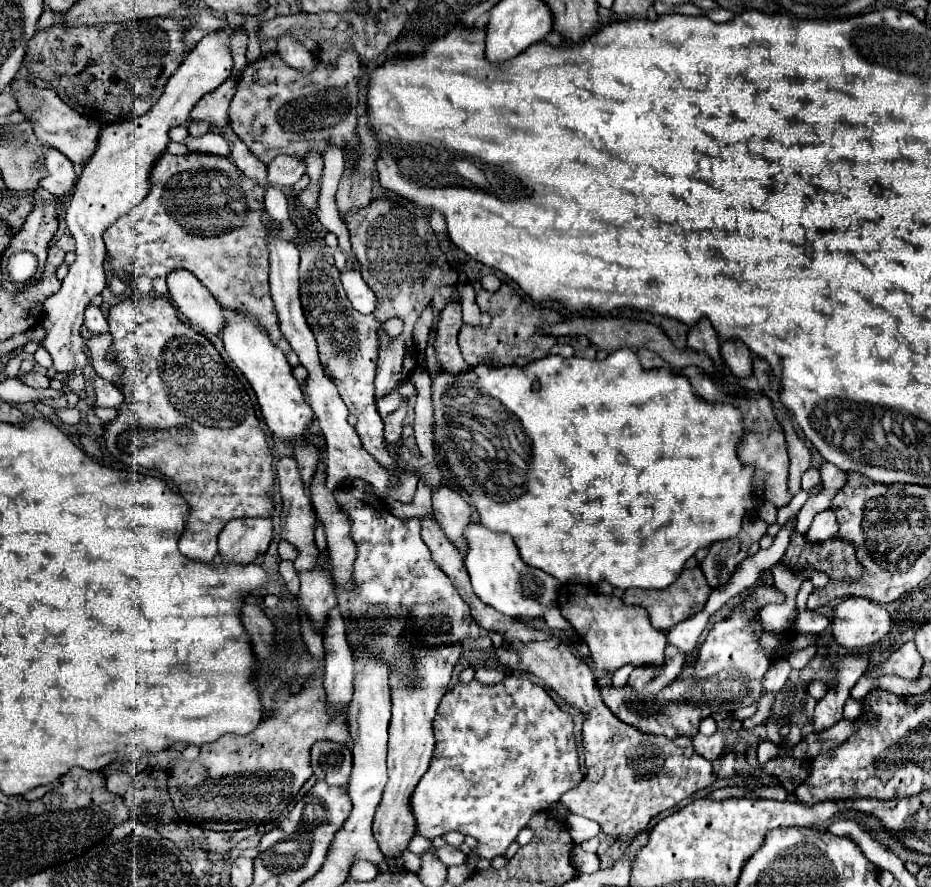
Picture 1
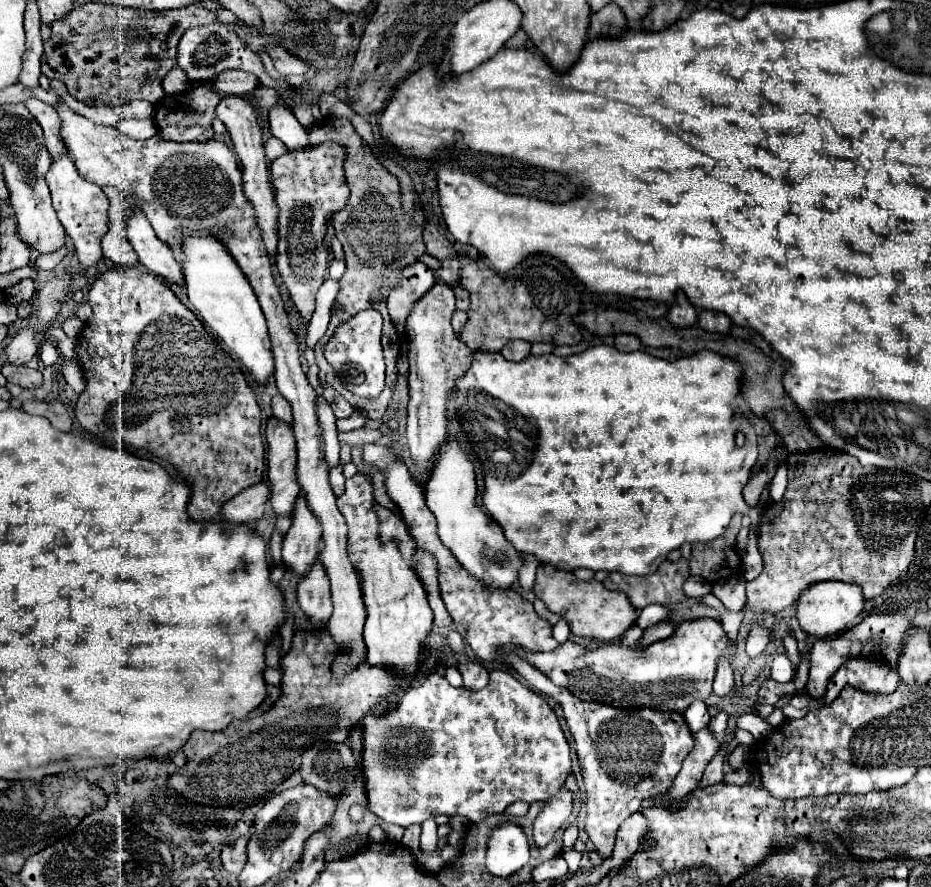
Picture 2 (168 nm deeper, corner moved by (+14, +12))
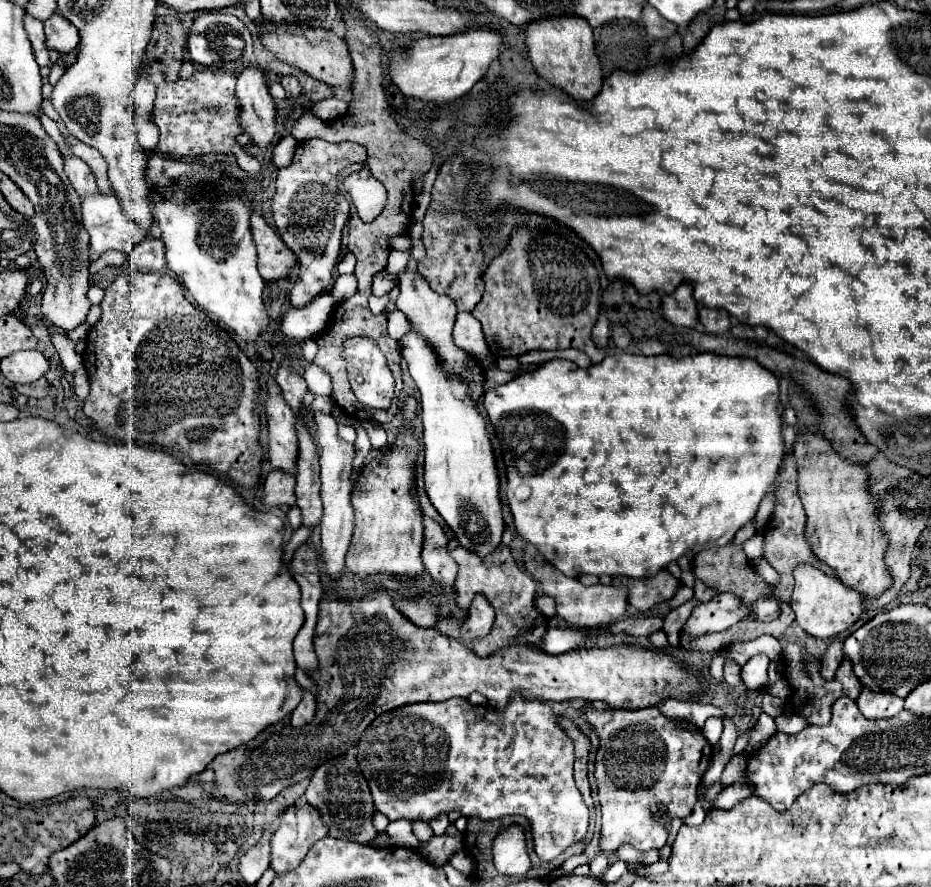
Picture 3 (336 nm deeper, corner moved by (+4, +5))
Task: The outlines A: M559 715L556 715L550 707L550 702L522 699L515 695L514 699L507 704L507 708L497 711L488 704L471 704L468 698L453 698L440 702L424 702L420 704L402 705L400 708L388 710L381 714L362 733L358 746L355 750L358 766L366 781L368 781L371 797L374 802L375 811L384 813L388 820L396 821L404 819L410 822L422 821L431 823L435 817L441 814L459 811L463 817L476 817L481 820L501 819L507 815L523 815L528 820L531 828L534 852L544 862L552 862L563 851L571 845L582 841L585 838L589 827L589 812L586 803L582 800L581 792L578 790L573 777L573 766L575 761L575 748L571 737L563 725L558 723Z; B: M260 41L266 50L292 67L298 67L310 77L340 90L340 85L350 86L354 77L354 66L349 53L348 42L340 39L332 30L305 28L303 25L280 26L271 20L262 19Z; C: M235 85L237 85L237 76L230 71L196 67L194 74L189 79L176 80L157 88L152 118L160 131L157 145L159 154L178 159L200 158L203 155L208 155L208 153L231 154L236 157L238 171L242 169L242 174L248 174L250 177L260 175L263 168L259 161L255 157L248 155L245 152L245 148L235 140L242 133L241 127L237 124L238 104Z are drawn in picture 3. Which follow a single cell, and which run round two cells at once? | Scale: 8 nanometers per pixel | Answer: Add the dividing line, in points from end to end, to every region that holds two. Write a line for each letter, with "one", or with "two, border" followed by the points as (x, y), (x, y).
A: one
B: one
C: one

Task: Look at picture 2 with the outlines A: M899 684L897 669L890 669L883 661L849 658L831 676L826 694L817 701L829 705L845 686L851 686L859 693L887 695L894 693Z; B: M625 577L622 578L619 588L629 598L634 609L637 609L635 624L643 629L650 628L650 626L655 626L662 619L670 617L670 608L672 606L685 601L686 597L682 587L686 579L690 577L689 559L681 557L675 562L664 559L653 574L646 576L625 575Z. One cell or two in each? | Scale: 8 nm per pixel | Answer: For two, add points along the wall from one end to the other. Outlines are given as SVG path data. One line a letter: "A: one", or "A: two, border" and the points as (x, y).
A: one
B: two, border (669, 608), (660, 603), (650, 603), (637, 611)

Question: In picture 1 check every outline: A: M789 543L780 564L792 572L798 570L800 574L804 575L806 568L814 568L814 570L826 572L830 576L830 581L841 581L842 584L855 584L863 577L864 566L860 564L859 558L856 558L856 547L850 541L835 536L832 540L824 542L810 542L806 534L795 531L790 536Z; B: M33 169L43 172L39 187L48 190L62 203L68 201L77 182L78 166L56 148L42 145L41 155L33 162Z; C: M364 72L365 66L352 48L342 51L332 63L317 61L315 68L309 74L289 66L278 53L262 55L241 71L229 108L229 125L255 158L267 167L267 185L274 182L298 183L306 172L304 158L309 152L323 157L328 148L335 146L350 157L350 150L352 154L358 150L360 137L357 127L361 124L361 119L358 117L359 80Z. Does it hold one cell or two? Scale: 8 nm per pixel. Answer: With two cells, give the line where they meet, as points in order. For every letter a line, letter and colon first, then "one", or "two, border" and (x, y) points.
A: one
B: one
C: two, border (303, 159), (295, 155), (281, 154), (267, 167)

